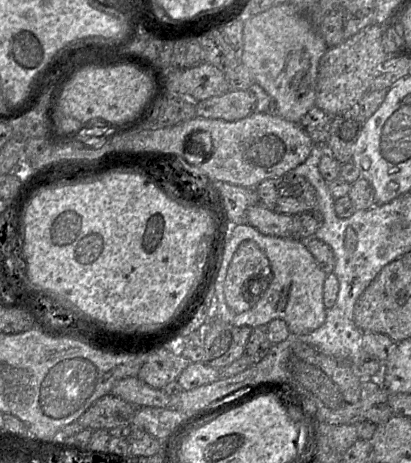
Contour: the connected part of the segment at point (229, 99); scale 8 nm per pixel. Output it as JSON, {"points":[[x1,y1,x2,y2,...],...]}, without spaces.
{"points":[[249,90,228,91,222,95,195,101,196,116,236,121,256,109,256,97]]}

